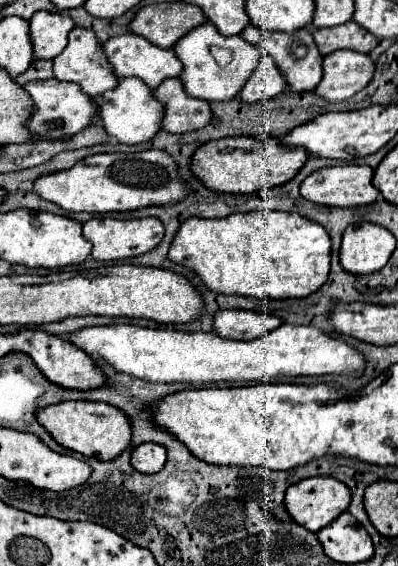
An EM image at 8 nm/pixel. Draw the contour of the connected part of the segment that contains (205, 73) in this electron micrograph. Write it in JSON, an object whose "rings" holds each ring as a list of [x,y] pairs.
{"rings":[[[203,23],[183,35],[175,45],[173,51],[177,59],[183,63],[183,71],[179,75],[183,89],[189,97],[203,99],[203,101],[229,101],[233,99],[239,89],[245,85],[251,71],[257,68],[261,53],[256,46],[243,41],[241,37],[225,37],[217,33],[211,23]]]}

